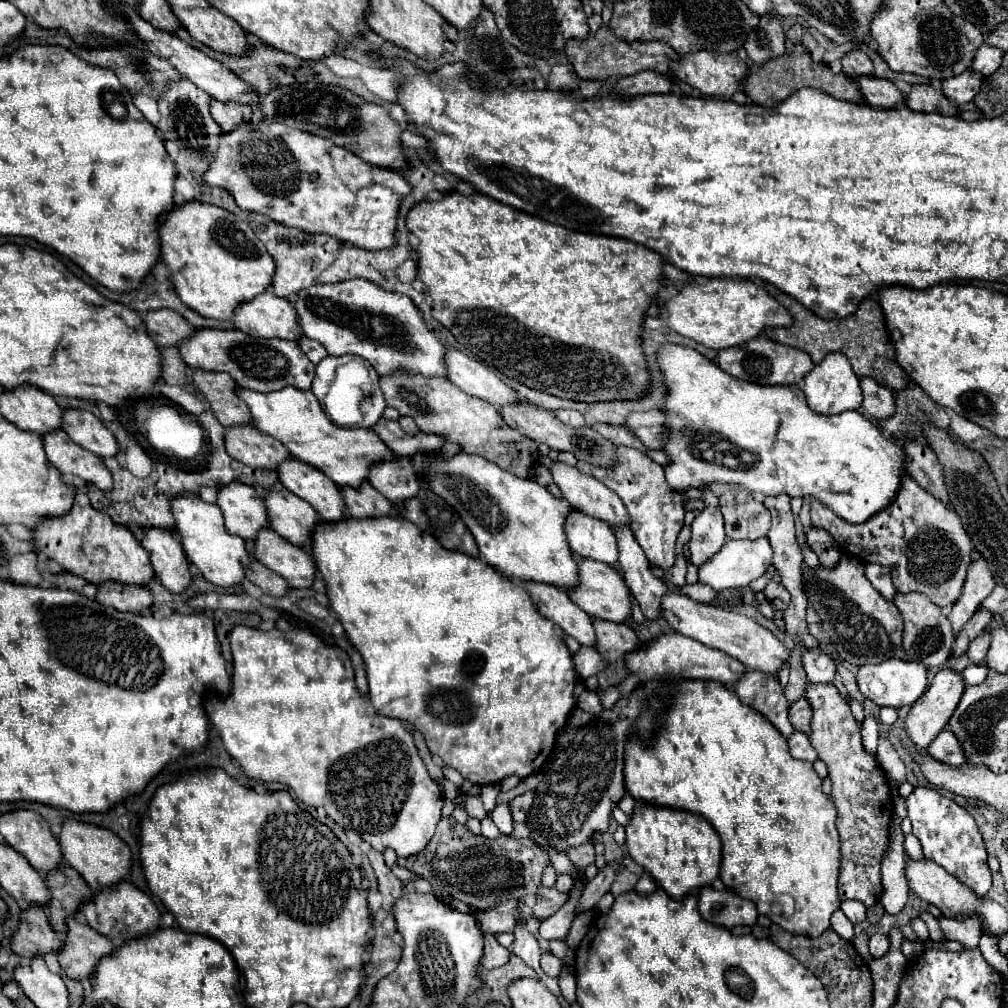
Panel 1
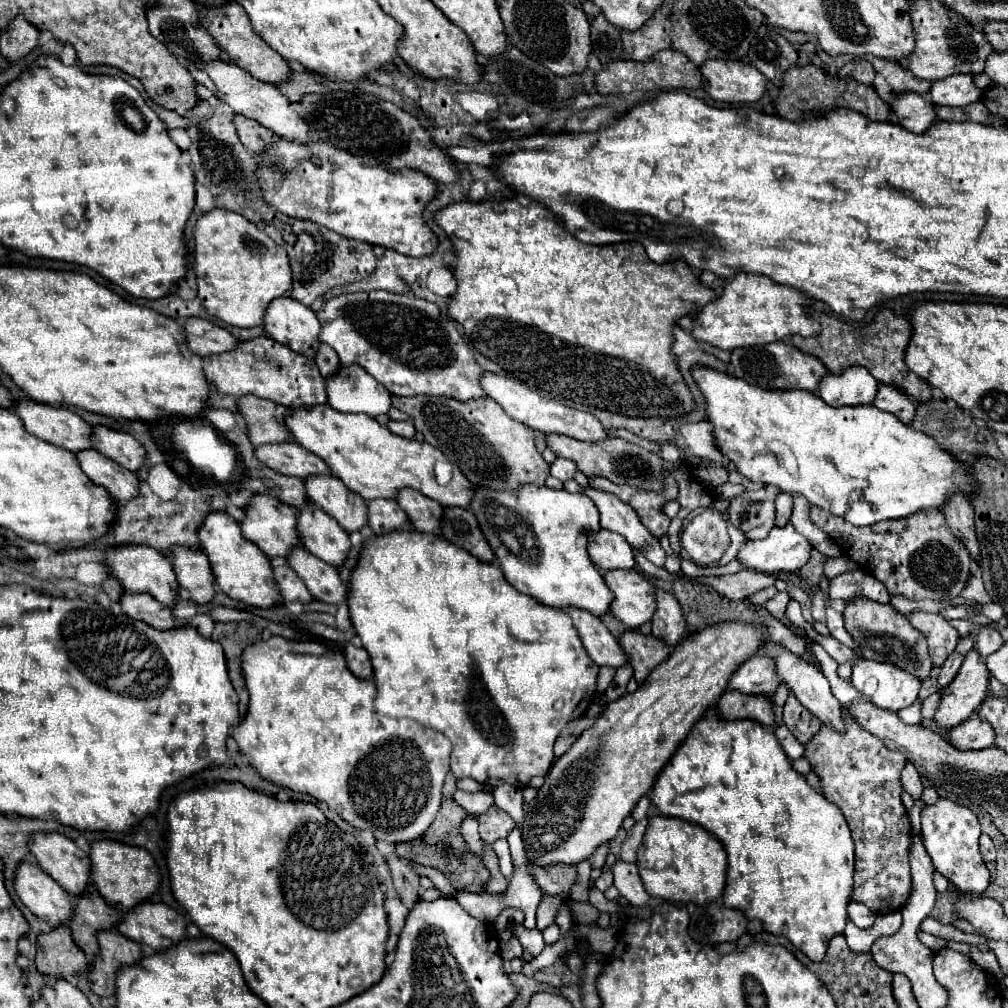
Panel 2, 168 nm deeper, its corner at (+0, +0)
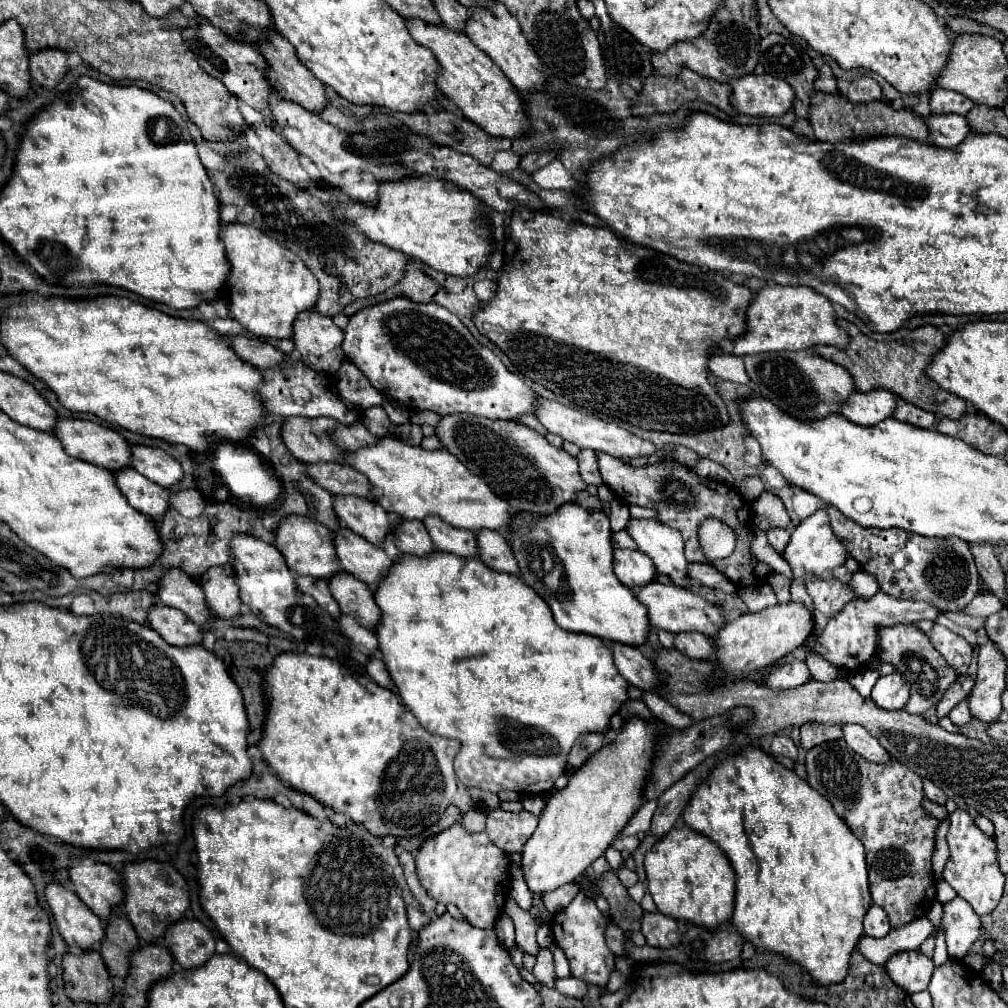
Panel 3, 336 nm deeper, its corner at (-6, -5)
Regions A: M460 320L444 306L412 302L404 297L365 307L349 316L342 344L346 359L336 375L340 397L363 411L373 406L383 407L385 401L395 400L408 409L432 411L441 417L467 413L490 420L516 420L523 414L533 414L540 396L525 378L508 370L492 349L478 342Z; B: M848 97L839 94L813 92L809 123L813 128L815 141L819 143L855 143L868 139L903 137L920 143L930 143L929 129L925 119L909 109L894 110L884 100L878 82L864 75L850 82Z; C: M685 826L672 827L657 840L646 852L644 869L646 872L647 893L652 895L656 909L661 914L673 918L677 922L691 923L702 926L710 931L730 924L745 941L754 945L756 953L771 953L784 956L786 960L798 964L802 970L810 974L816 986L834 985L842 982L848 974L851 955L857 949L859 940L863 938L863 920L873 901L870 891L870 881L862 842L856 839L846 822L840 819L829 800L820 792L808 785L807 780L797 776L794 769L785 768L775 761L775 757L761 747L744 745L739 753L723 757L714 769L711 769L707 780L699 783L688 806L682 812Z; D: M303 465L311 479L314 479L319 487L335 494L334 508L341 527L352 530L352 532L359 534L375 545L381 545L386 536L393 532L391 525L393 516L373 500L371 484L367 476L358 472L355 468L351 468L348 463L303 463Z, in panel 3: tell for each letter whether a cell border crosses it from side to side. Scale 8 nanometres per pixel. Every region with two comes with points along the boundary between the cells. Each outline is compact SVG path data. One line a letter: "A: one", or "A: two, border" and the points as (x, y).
A: two, border (346, 359), (349, 359), (388, 399)
B: two, border (846, 99), (850, 102), (860, 103), (883, 100)
C: two, border (686, 825), (713, 841), (724, 853), (734, 872), (734, 905), (730, 923)
D: two, border (335, 495), (351, 494), (372, 499)

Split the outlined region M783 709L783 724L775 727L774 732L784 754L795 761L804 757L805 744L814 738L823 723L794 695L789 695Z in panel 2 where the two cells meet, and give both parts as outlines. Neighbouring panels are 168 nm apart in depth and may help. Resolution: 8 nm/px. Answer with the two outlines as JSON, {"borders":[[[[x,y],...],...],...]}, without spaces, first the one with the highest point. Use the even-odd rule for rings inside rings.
{"borders":[[[[789,695],[783,706],[783,724],[802,744],[807,744],[823,723],[810,713],[794,695]]],[[[782,724],[775,727],[774,732],[777,742],[780,742],[780,746],[782,746],[782,750],[784,750],[784,754],[787,755],[791,761],[804,757],[805,744],[800,743],[786,725]]]]}

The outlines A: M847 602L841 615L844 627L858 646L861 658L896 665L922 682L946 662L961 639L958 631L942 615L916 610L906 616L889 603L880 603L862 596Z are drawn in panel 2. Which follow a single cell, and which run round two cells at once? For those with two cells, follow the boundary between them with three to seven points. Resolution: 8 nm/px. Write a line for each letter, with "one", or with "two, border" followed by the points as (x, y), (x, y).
A: two, border (907, 616), (907, 620), (923, 635), (929, 657), (935, 668)

